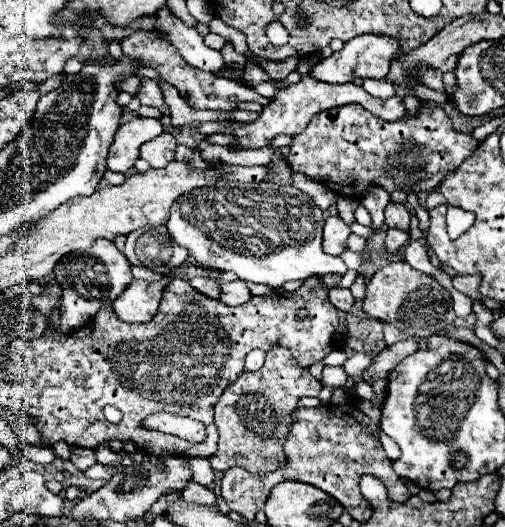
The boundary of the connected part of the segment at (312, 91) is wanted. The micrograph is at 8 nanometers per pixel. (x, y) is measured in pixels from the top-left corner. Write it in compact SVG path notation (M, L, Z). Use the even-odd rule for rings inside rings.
M304 75L300 79L300 83L290 85L288 89L282 89L274 95L272 103L264 107L264 111L260 113L260 117L254 123L246 123L246 125L238 125L232 135L234 135L234 145L232 147L244 147L244 149L262 149L268 147L272 143L272 139L276 135L298 135L300 131L304 131L310 123L310 119L316 113L322 113L326 109L332 107L340 107L340 105L348 105L348 103L360 103L364 105L364 109L368 109L372 115L382 117L382 119L398 119L404 117L407 113L402 97L394 95L390 99L374 99L372 95L368 95L362 87L354 85L354 83L344 83L344 85L328 85L328 83L320 83L316 79L312 79L310 75Z

